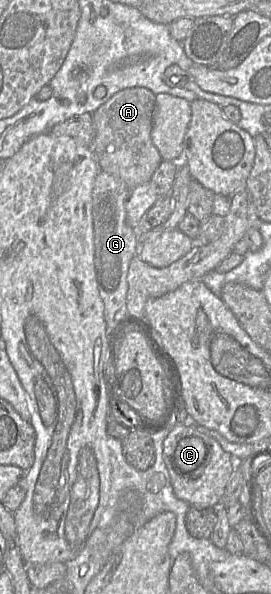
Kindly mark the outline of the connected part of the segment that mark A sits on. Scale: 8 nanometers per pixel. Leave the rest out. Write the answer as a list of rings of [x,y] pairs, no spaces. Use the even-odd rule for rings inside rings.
[[[145,87],[116,92],[93,113],[95,136],[93,153],[100,170],[121,179],[130,189],[150,181],[162,161],[151,140],[156,95]]]

